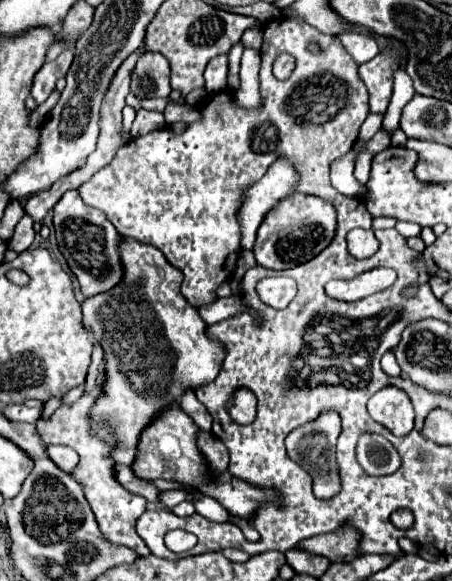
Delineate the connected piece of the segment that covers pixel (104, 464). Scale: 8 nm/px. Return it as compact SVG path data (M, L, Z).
M101 365L93 391L85 393L81 399L77 399L71 405L61 405L57 411L51 413L51 417L39 419L37 421L37 433L39 433L43 443L65 443L65 445L69 445L77 451L79 465L71 471L71 475L83 487L85 497L87 497L87 501L89 501L89 505L91 505L91 509L97 517L97 523L101 527L101 533L113 545L125 545L125 547L133 549L137 555L147 557L151 551L147 549L147 545L143 545L143 541L139 541L139 535L135 533L135 521L145 513L147 499L123 489L123 485L115 479L115 465L117 463L111 459L115 447L111 447L107 441L103 441L93 431L95 421L91 419L91 409L95 407L95 401L103 395L105 381L107 381L107 375L105 375L105 369Z

